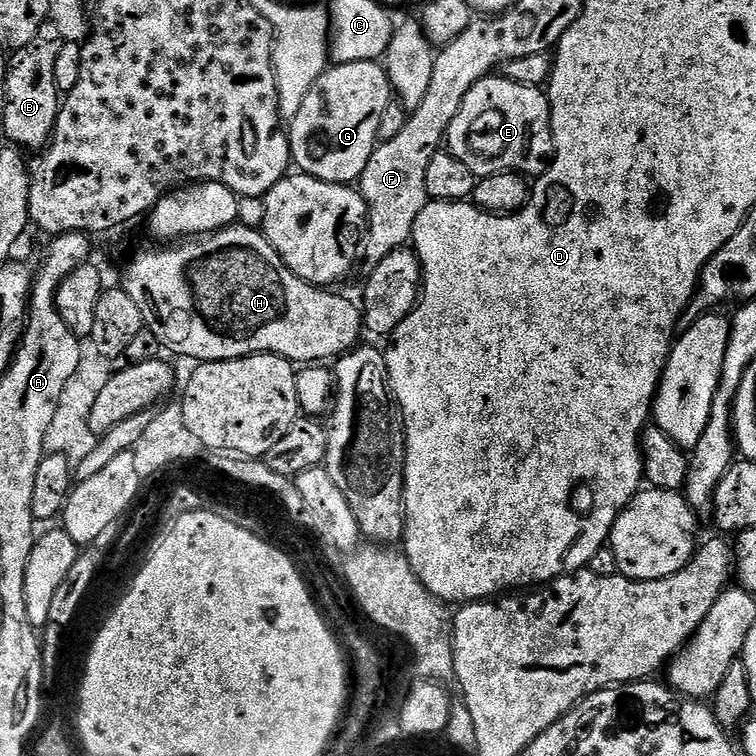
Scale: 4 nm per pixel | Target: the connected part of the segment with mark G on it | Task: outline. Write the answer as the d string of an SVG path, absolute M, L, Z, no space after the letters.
M375 60L356 61L329 67L318 77L315 86L306 94L302 110L291 117L292 128L287 129L288 141L292 147L292 163L305 176L313 176L331 184L351 185L359 181L366 170L372 152L380 140L378 126L382 122L382 110L393 103L394 93L383 63Z

